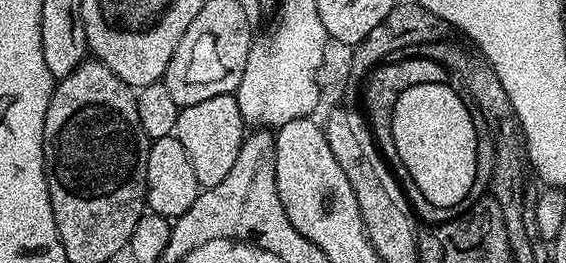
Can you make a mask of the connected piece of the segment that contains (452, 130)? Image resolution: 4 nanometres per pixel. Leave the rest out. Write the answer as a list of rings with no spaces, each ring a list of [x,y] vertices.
[[[412,84],[397,96],[391,114],[395,160],[405,167],[408,183],[419,186],[435,207],[456,209],[467,198],[475,179],[476,145],[467,126],[470,105],[460,108],[462,97],[449,88]]]

